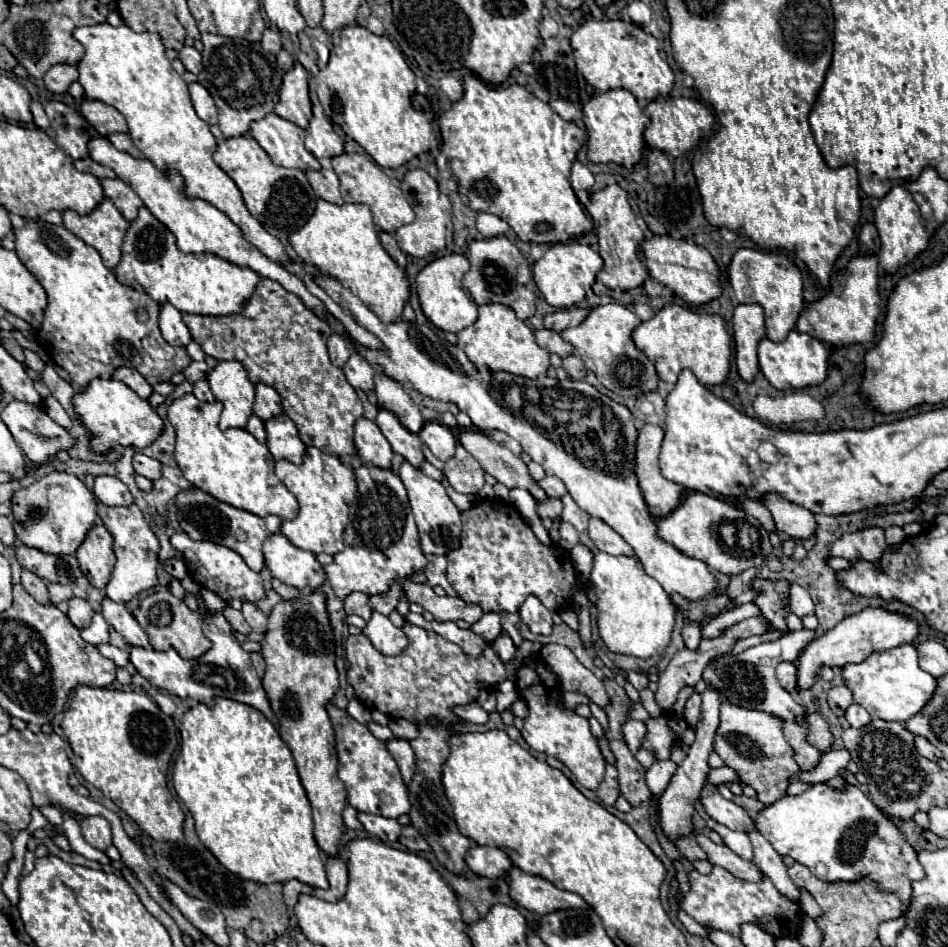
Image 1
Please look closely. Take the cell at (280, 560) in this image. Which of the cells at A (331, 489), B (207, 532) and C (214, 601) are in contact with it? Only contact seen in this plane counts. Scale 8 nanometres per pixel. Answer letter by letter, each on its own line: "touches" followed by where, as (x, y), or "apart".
A: touches (296, 545)
B: touches (263, 544)
C: apart

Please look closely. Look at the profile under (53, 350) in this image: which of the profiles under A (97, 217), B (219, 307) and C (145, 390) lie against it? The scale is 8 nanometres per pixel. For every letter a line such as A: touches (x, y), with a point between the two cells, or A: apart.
A: touches (88, 245)
B: touches (135, 289)
C: touches (133, 369)

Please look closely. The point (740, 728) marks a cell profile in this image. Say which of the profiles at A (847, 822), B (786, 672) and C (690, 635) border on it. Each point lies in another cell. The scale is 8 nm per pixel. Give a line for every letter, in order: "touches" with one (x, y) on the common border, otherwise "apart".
A: touches (775, 800)
B: apart
C: apart

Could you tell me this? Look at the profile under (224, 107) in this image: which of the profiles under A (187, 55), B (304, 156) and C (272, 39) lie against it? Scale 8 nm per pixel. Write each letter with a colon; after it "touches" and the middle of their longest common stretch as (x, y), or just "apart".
A: touches (202, 62)
B: touches (257, 120)
C: touches (265, 49)

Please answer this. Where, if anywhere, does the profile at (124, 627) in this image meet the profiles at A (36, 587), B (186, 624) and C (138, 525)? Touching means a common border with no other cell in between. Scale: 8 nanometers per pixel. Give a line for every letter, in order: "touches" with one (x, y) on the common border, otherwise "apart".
A: apart
B: touches (142, 628)
C: touches (114, 601)

